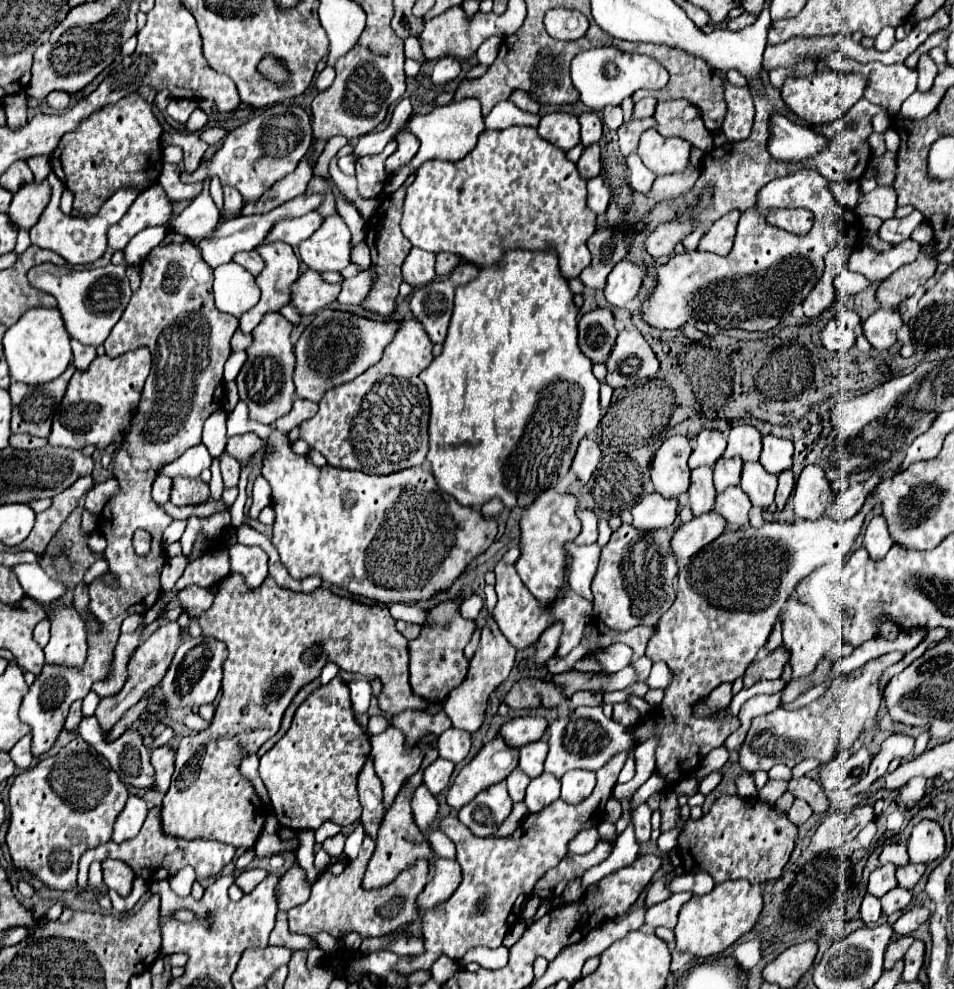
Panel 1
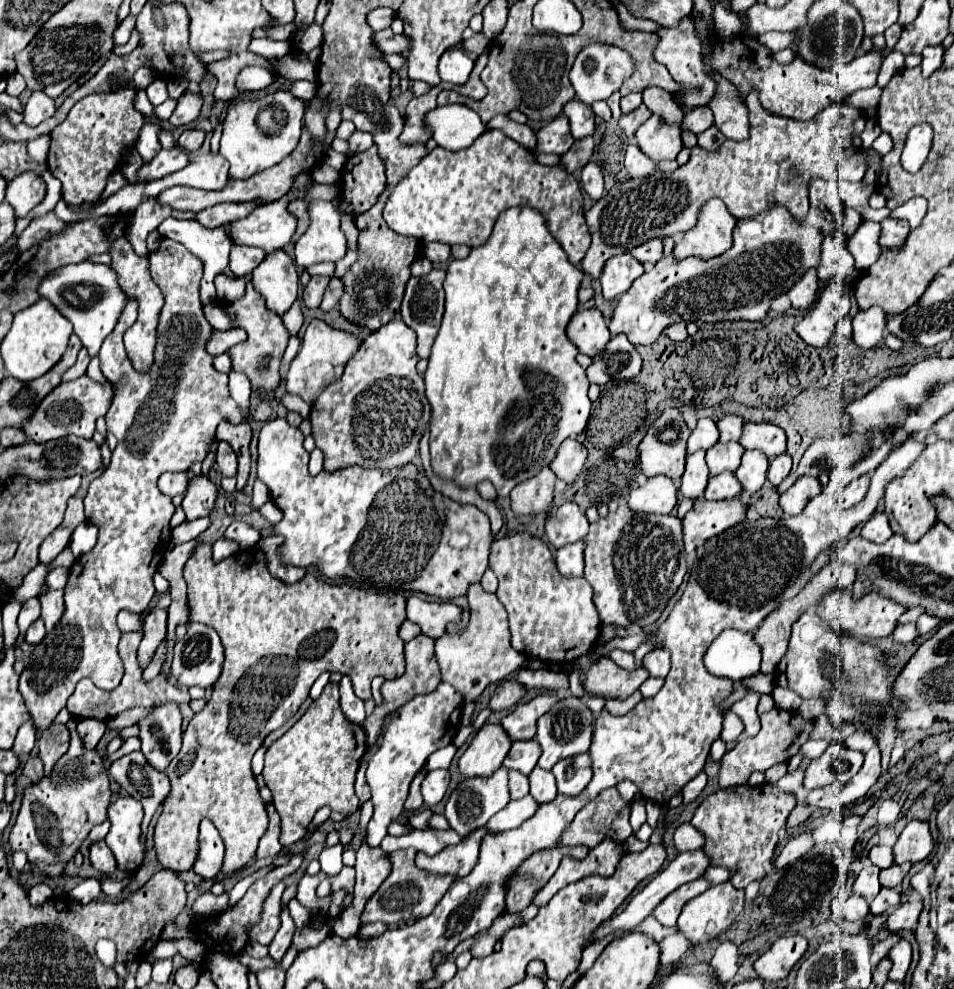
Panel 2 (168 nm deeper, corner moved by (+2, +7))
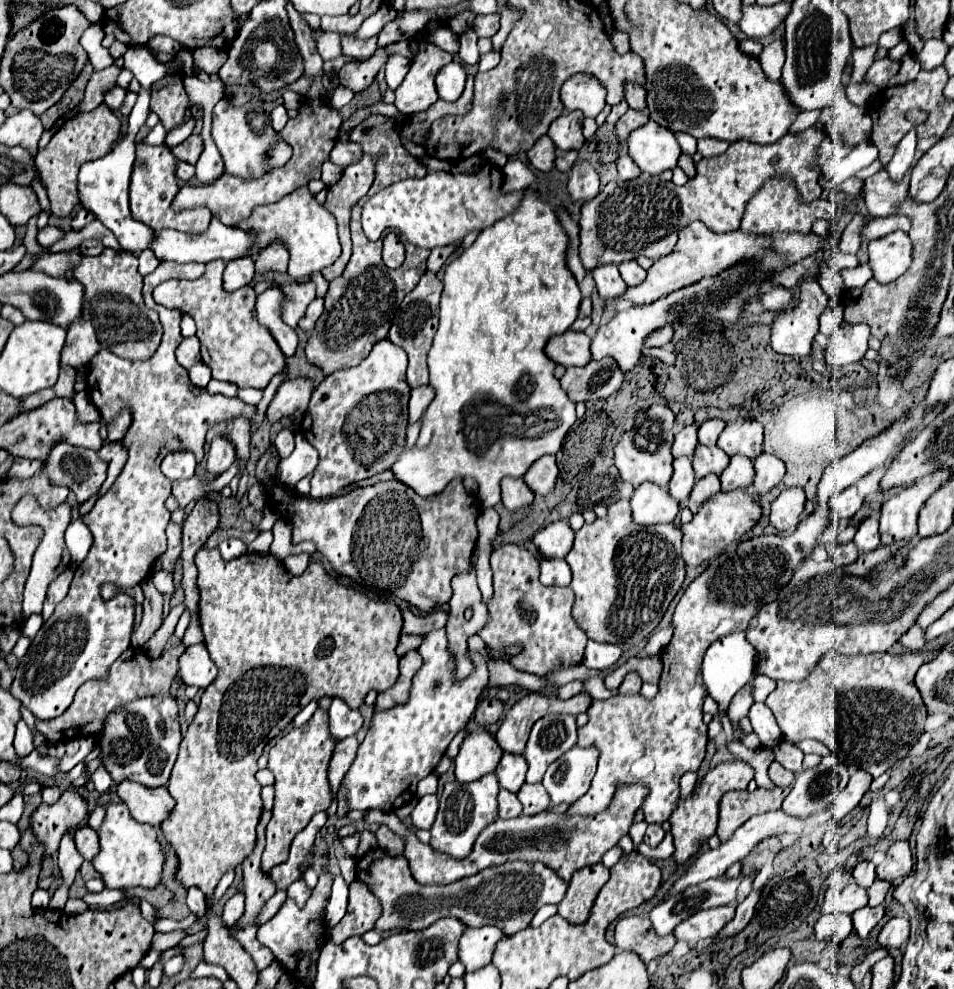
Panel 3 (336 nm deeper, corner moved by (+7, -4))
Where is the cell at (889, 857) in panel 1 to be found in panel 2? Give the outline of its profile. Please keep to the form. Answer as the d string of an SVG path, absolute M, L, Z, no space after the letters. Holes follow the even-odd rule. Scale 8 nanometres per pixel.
M872 847L870 853L868 853L868 857L880 869L886 869L886 867L890 867L894 863L894 855L892 855L890 847Z

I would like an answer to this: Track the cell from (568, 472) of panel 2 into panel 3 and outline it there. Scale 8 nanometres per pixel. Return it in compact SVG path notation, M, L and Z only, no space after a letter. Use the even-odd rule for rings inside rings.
M541 456L539 460L535 460L529 470L523 476L523 482L529 486L529 490L533 494L545 496L555 488L557 482L557 464L555 464L555 456Z

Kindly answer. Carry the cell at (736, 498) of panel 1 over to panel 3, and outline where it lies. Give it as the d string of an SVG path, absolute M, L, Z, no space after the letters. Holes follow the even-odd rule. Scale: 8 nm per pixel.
M715 474L703 476L701 480L695 482L695 486L693 486L691 494L689 494L689 500L687 500L687 508L695 514L695 512L699 510L699 506L701 506L709 496L717 494L719 490L721 490L721 486L719 486L719 476L715 476Z

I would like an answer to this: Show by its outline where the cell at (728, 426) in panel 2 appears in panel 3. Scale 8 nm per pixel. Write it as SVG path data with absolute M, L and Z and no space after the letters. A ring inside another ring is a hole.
M705 420L699 426L699 444L715 446L717 444L717 436L721 434L721 428L725 428L723 420Z

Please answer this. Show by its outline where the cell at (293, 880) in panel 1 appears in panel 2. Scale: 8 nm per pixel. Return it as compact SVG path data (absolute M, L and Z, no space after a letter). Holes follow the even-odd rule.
M284 907L284 911L282 911L282 927L278 929L274 941L270 943L270 955L272 955L274 959L280 959L280 957L288 951L288 947L290 947L290 943L292 943L294 931L296 931L296 925L294 925L294 921L292 921L292 917L290 917L288 907Z

